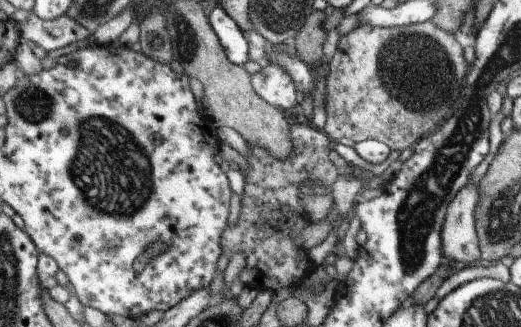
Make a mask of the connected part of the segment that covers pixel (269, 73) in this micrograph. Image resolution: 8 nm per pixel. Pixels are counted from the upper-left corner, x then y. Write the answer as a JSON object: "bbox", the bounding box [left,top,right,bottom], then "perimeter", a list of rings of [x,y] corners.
{"bbox":[252,63,301,110],"perimeter":[[[277,63],[262,64],[261,69],[252,74],[253,89],[265,101],[275,105],[281,110],[291,109],[301,101],[301,93],[296,85],[293,75]]]}

